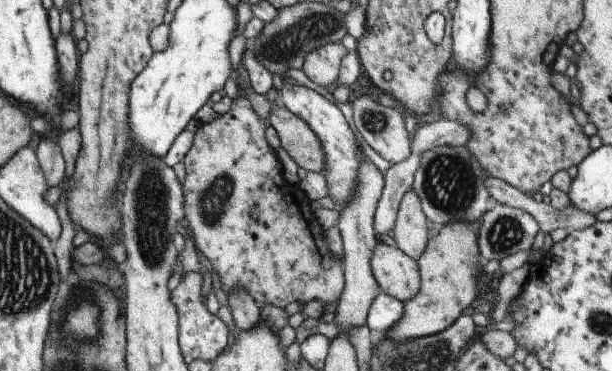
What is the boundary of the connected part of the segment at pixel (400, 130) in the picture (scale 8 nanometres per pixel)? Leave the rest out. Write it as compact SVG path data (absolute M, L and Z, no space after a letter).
M367 94L357 97L351 108L355 127L361 134L363 141L373 151L379 153L385 161L389 161L393 165L405 161L411 155L411 139L409 139L409 133L407 127L405 127L405 119L403 119L401 108L381 105Z

